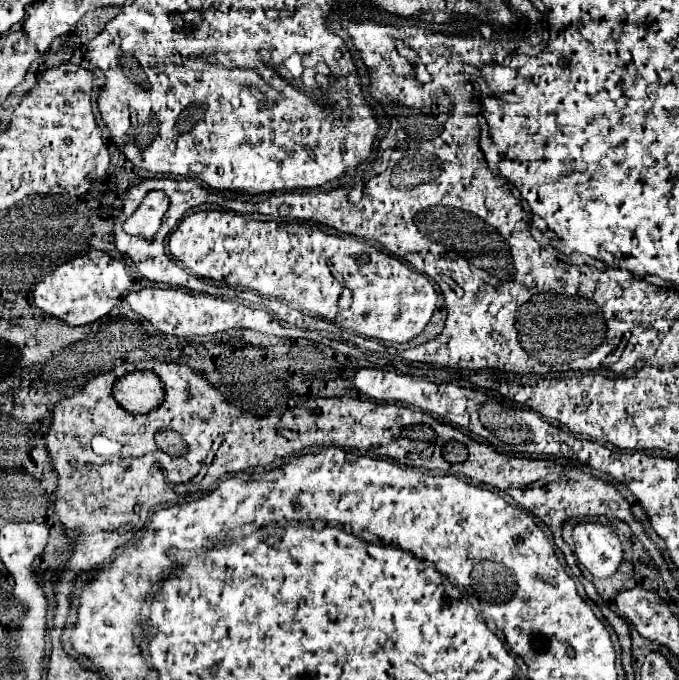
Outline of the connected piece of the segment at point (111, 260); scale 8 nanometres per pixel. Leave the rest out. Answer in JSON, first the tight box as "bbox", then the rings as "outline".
{"bbox":[34,251,132,325],"outline":[[[88,251],[86,255],[72,257],[48,273],[34,289],[34,303],[48,315],[62,319],[64,323],[88,325],[108,315],[116,301],[120,301],[132,289],[132,279],[126,273],[124,261],[102,251]]]}

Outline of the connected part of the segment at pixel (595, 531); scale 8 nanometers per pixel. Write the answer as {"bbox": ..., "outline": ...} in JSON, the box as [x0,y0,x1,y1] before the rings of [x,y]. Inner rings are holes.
{"bbox":[574,523,624,579],"outline":[[[582,523],[574,531],[574,539],[578,561],[592,577],[602,579],[616,575],[620,563],[624,561],[624,551],[620,539],[608,525]]]}

